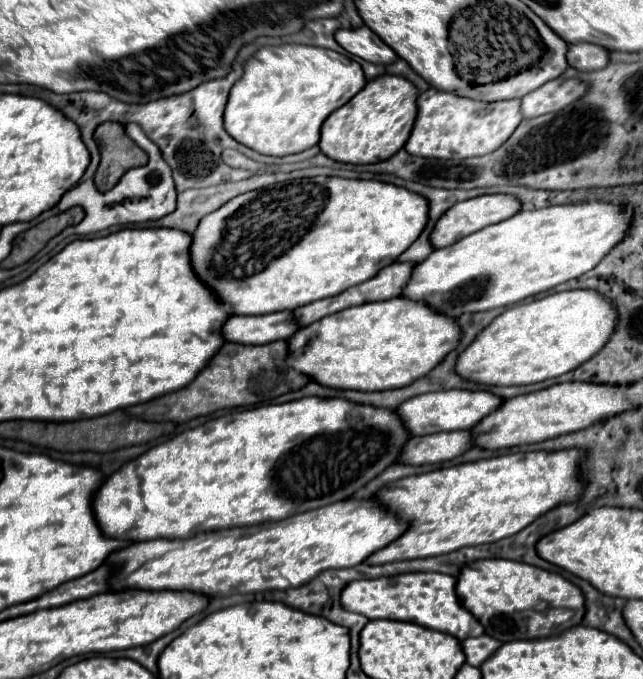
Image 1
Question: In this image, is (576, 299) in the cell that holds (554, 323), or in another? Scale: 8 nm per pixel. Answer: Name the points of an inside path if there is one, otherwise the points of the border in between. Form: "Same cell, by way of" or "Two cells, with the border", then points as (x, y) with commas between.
Same cell, by way of (555, 323)

